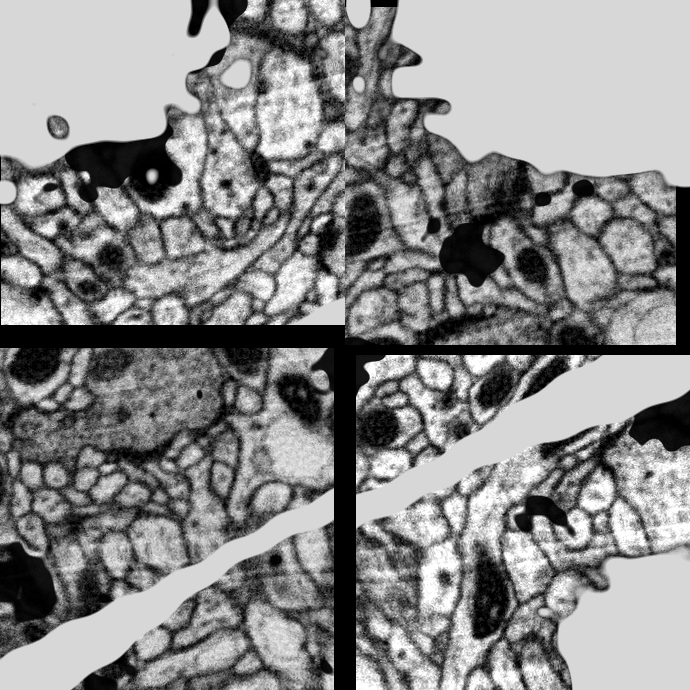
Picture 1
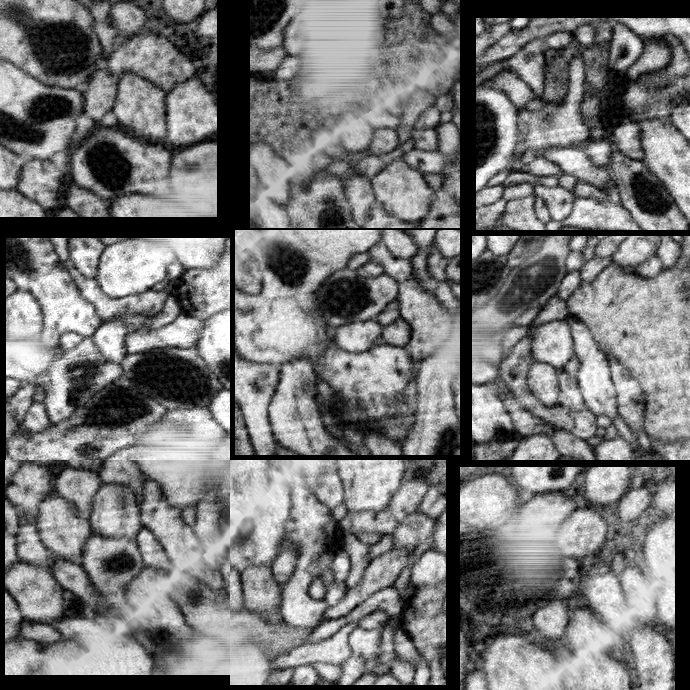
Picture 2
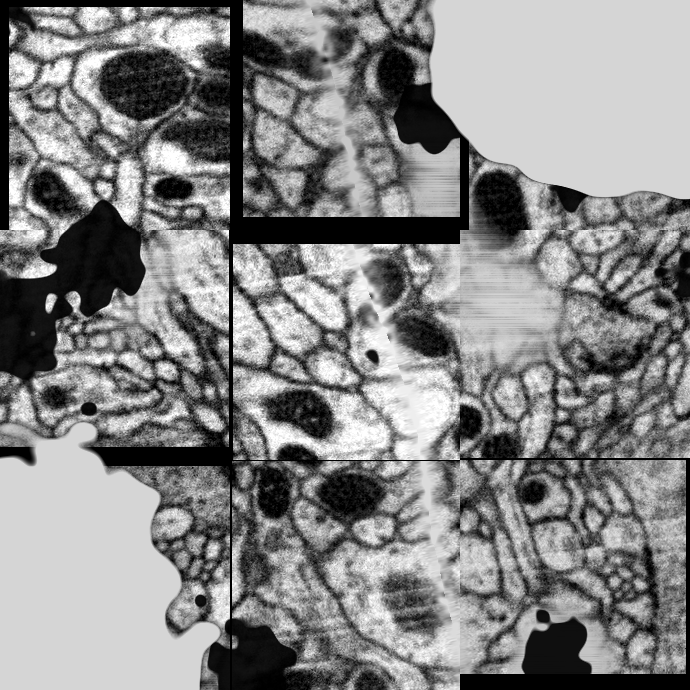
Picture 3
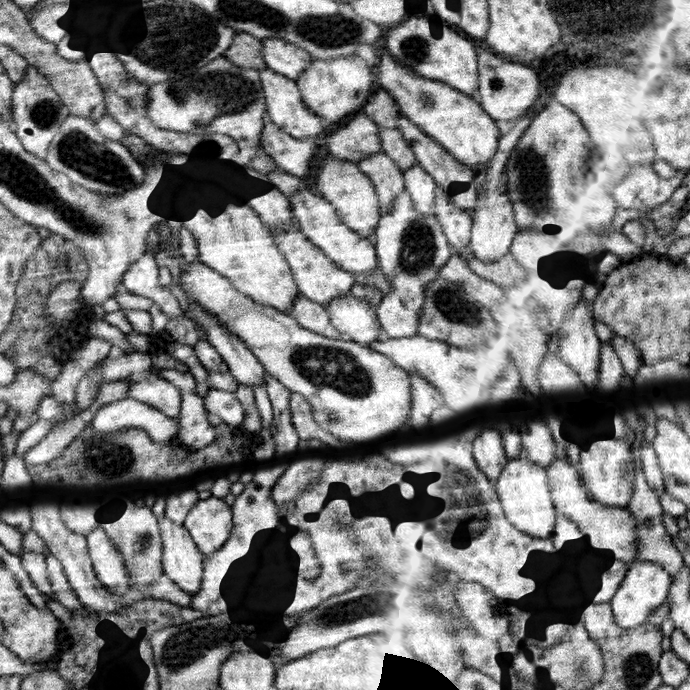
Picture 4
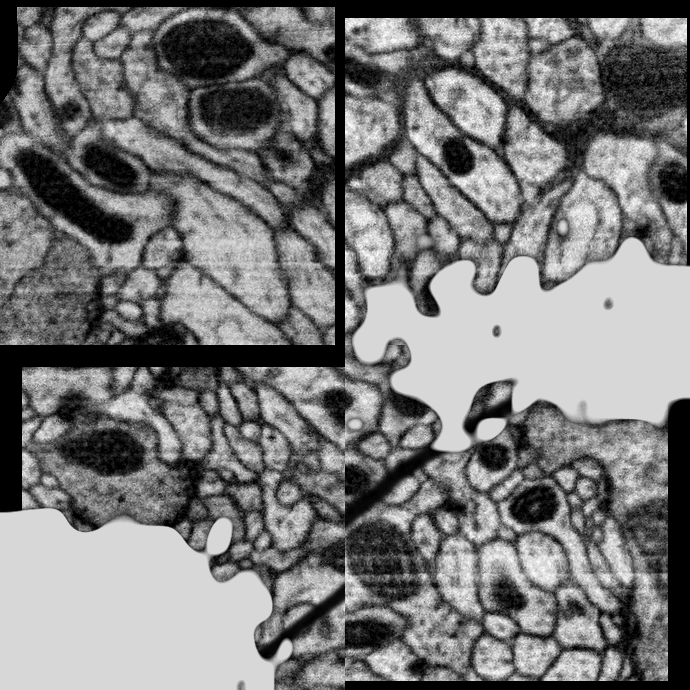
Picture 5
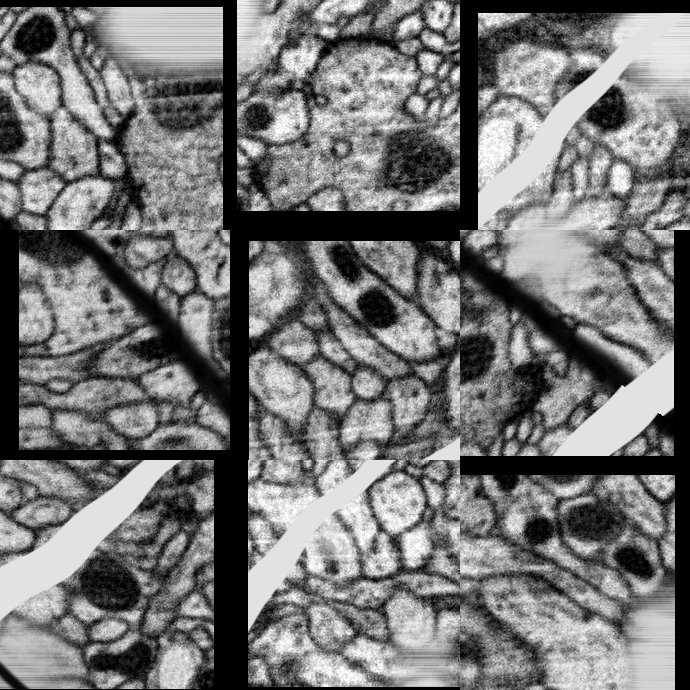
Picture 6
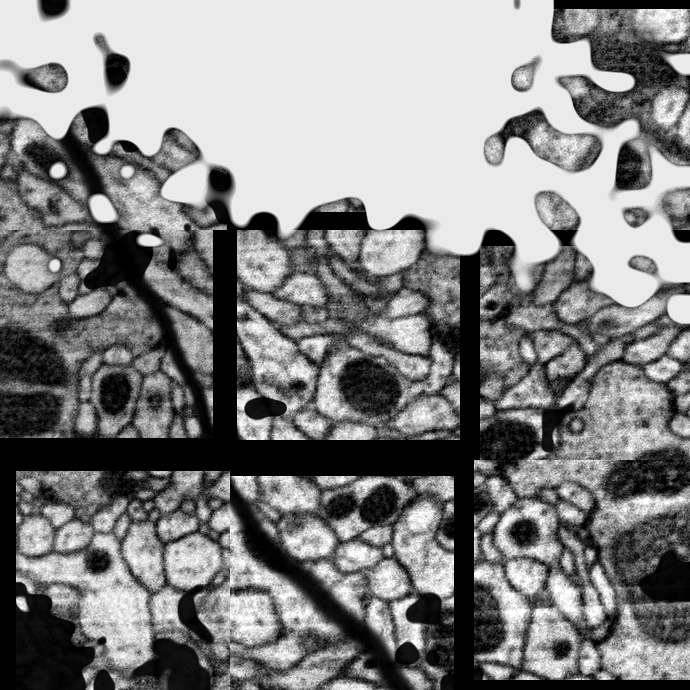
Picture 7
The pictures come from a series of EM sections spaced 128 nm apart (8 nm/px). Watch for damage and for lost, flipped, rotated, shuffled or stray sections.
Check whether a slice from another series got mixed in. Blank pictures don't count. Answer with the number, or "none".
none

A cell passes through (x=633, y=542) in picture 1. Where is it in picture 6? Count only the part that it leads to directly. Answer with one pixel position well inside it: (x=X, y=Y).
(x=117, y=82)

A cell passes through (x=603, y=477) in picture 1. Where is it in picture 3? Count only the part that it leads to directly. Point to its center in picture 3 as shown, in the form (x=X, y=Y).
(x=546, y=498)

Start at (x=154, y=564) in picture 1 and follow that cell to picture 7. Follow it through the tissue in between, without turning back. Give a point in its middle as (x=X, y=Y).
(x=192, y=561)

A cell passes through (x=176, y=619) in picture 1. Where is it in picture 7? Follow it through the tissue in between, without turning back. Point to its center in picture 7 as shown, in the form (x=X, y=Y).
(x=143, y=551)

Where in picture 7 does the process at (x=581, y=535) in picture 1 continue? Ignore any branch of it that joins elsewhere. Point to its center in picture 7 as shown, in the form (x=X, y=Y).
(x=528, y=577)

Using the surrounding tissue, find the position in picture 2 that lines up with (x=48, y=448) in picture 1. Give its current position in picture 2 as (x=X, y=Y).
(x=275, y=120)

